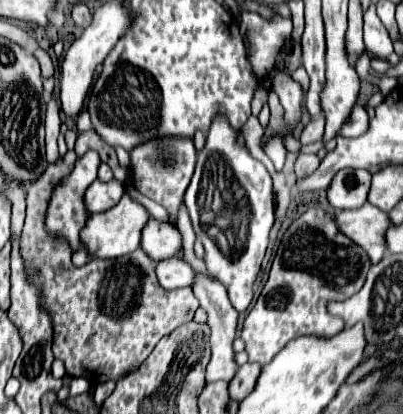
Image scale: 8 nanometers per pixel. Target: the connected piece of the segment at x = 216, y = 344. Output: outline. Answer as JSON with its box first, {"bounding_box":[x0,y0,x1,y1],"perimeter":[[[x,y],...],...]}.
{"bounding_box":[193,275,239,383],"perimeter":[[[197,275],[195,285],[193,285],[193,293],[199,299],[199,305],[207,311],[207,323],[211,327],[211,353],[213,353],[213,357],[207,365],[207,383],[211,383],[211,381],[227,381],[229,383],[231,377],[235,377],[235,373],[239,371],[239,367],[235,363],[235,351],[233,351],[239,313],[231,305],[231,301],[227,297],[227,289],[223,289],[223,285],[219,281],[211,281],[203,275]]]}

